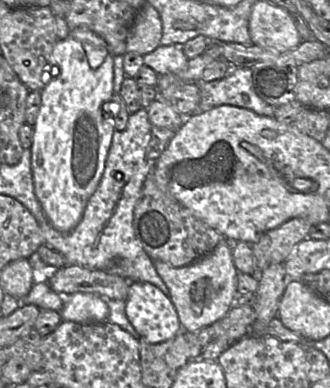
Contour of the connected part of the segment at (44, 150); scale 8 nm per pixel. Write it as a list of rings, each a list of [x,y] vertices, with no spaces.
[[[87,27],[70,30],[67,38],[57,40],[51,53],[50,64],[58,65],[58,74],[40,91],[40,109],[33,125],[31,171],[35,195],[51,225],[59,232],[69,232],[77,226],[104,172],[115,131],[111,111],[104,114],[103,109],[103,104],[114,94],[114,56],[108,52],[106,42]]]

